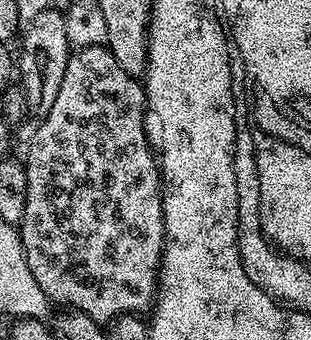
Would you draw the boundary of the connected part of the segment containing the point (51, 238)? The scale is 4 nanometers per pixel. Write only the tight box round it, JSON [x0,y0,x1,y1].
[18,45,164,323]

